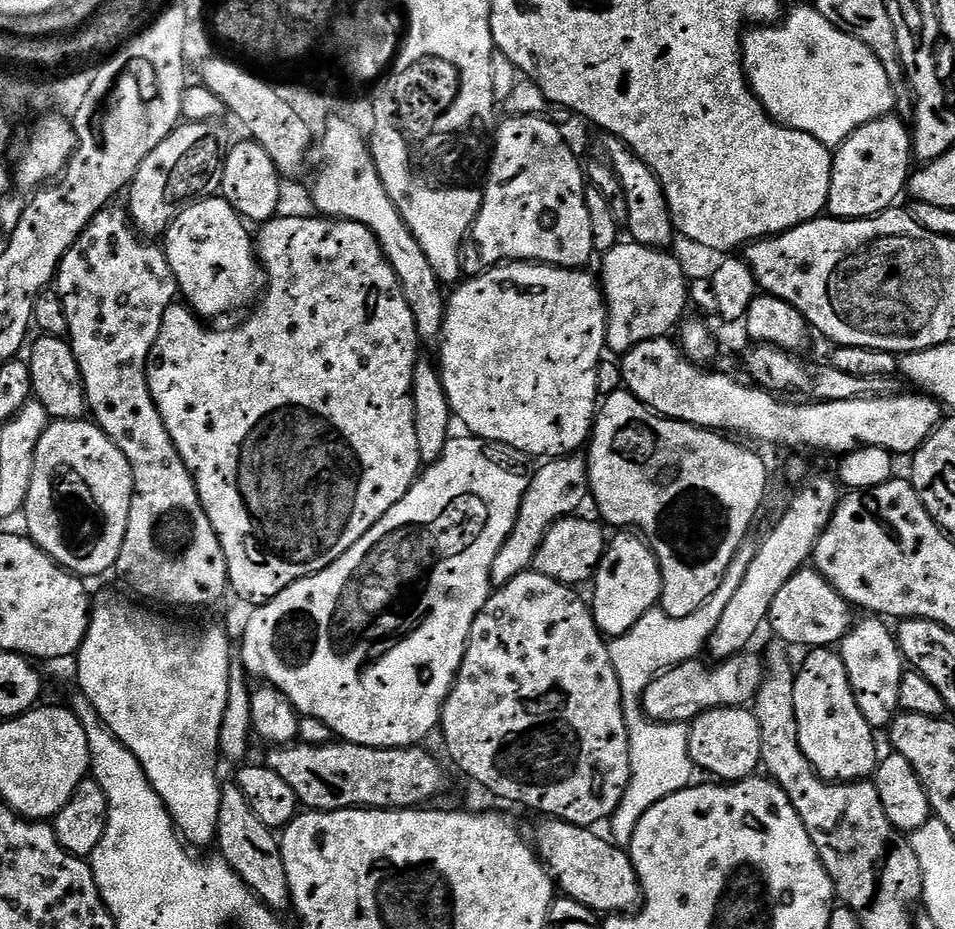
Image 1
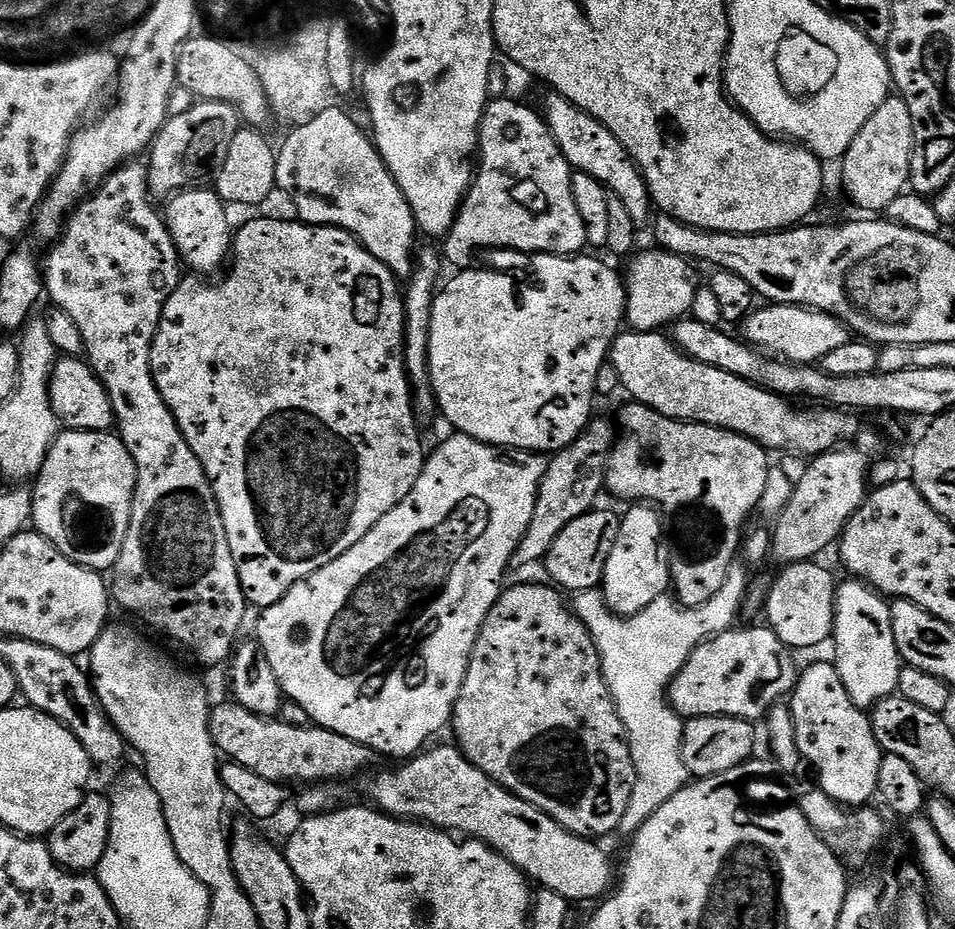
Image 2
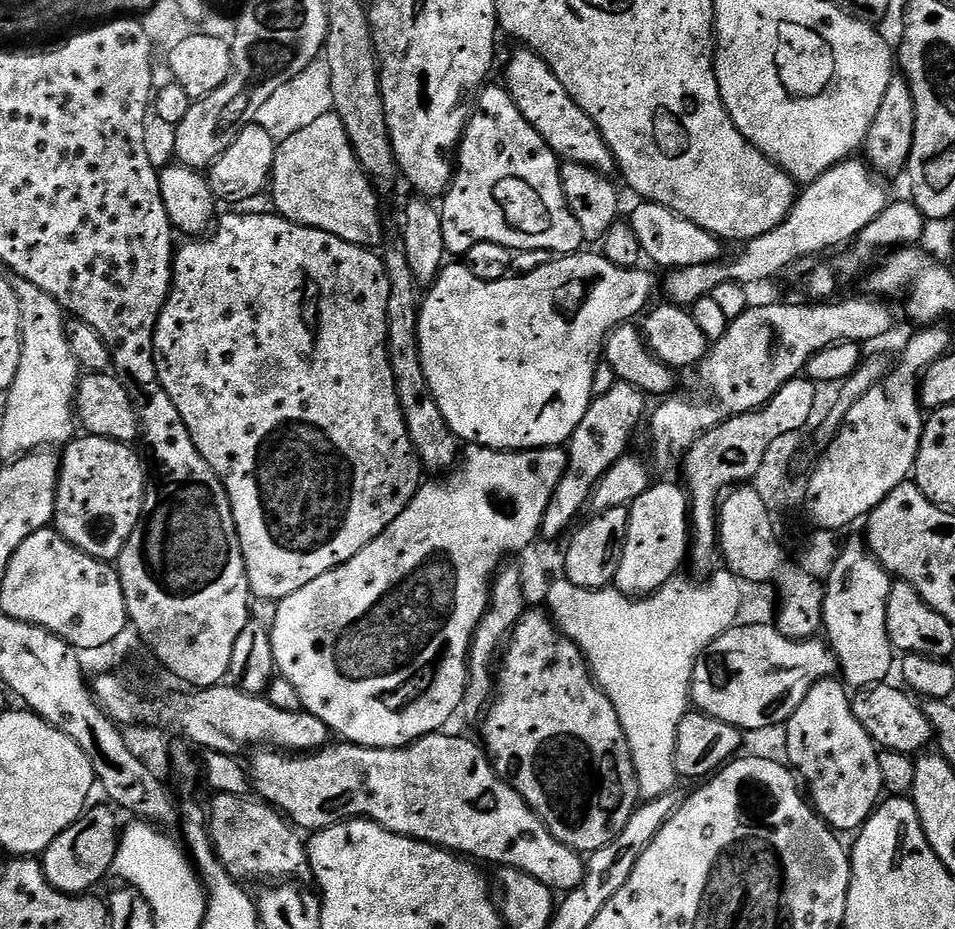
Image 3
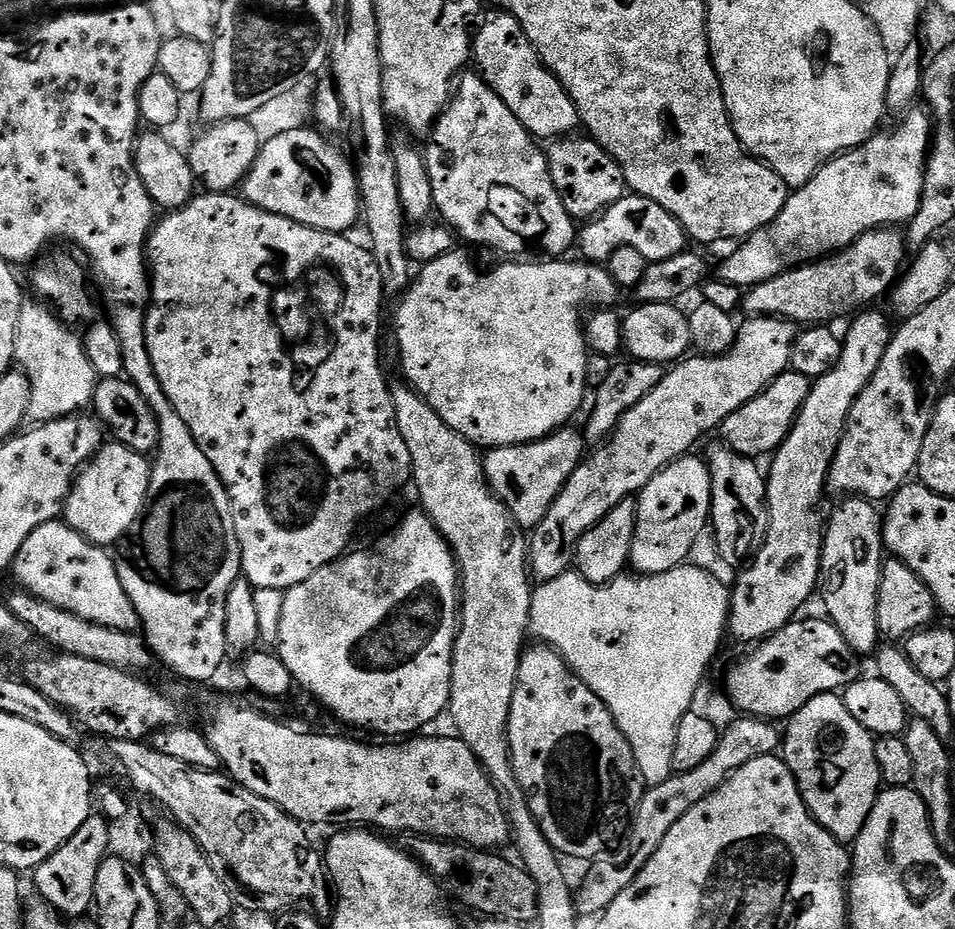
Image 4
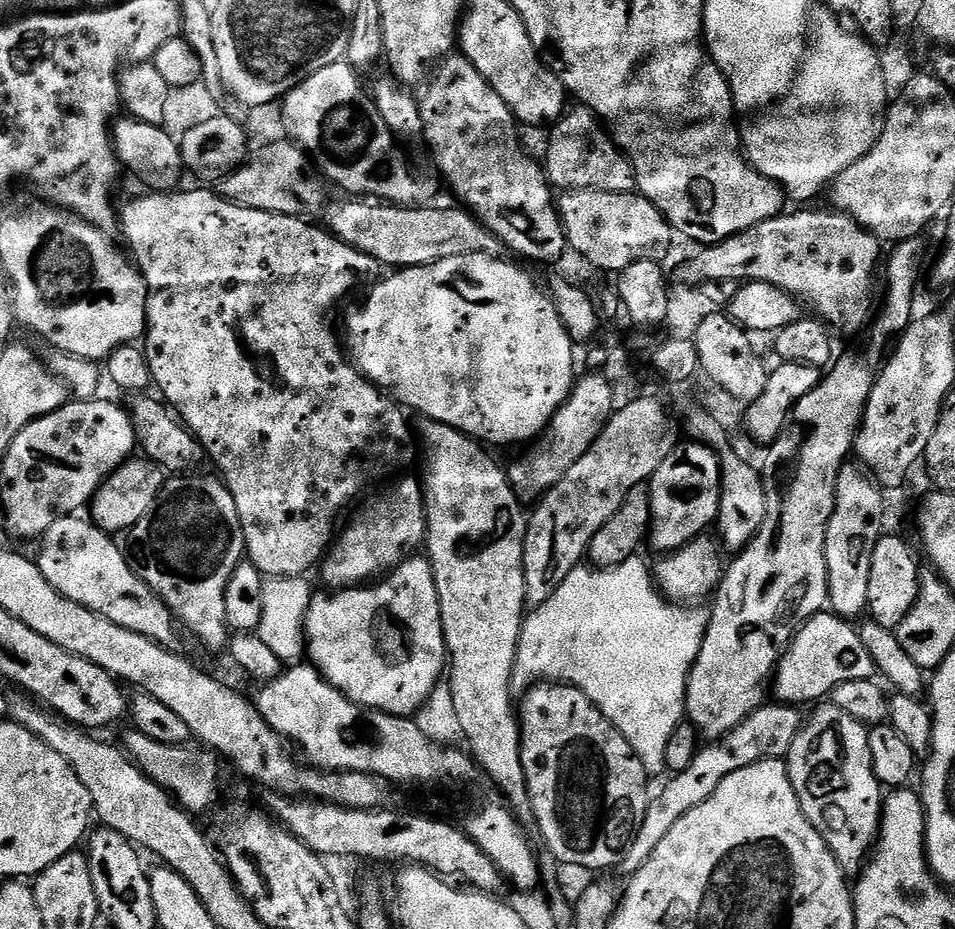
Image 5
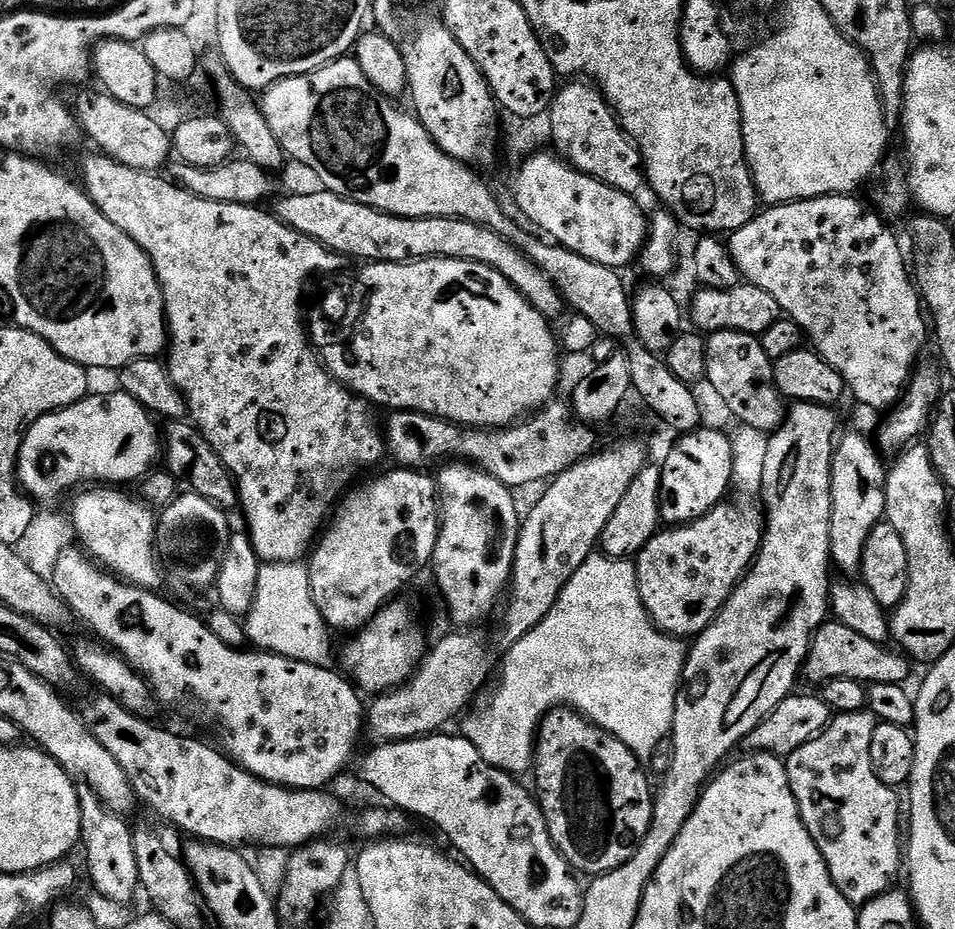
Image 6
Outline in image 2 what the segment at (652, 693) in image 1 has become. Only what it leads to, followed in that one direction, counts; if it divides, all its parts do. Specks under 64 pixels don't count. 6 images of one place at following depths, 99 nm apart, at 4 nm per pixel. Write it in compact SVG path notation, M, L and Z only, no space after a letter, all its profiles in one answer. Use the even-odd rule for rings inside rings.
M761 626L761 628L740 628L733 627L731 630L721 632L718 636L713 636L710 640L705 640L703 644L694 649L690 654L690 658L682 666L682 670L672 679L672 684L668 687L668 703L672 705L672 709L680 715L681 718L691 718L693 716L733 716L739 720L751 720L753 722L763 721L768 713L781 703L791 693L796 686L796 678L798 675L798 667L792 661L793 653L785 649L783 642L772 633L771 628Z

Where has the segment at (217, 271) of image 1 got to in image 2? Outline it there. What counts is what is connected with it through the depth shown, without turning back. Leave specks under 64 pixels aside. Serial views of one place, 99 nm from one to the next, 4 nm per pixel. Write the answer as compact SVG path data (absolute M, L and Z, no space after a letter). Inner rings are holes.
M207 187L176 193L167 201L166 223L181 261L193 268L193 273L208 274L229 259L234 239L233 225L228 225L228 212L223 200Z

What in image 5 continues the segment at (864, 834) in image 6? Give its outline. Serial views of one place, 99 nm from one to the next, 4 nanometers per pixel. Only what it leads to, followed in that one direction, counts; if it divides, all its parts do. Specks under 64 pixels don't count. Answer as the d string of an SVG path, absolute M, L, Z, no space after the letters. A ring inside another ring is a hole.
M831 702L821 703L816 710L805 719L788 751L790 782L806 818L822 834L840 869L856 874L863 869L880 834L882 785L870 762L868 728Z

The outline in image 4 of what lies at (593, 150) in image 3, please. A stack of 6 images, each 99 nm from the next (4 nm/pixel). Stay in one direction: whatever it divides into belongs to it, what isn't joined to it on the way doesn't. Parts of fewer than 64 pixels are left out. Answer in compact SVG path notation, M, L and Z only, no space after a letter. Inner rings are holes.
M503 10L489 11L489 16L485 18L484 25L474 32L474 64L479 75L484 77L485 82L510 106L510 114L522 122L522 126L537 141L551 142L566 136L571 136L581 127L580 112L576 108L576 103L570 98L570 94L558 82L558 78L540 61L540 56L534 50L530 38L522 30L518 18L514 18L509 12Z

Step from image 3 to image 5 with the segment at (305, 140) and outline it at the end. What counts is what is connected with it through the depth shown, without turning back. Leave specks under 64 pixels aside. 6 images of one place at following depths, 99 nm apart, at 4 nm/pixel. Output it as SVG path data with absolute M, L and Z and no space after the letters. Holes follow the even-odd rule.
M281 138L276 144L255 153L235 172L219 181L218 192L223 199L254 210L266 210L283 216L299 217L308 214L304 212L318 211L319 213L326 204L325 185L315 175L312 177L308 173L308 168L310 169L308 153L291 139Z

